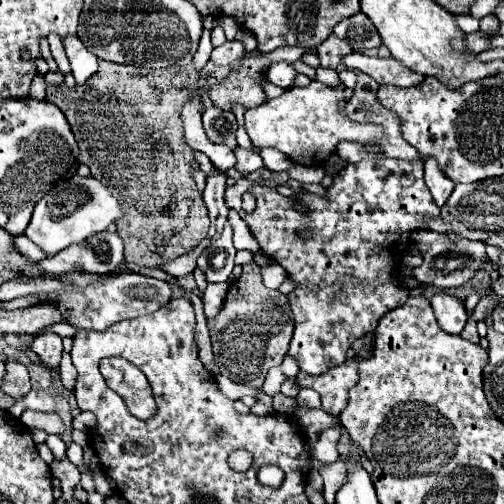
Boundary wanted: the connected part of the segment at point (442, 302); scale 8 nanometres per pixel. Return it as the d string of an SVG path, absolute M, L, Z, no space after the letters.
M439 292L431 298L435 316L439 320L439 326L449 332L449 334L459 334L467 322L467 312L465 312L465 304L463 300L459 300L457 296Z

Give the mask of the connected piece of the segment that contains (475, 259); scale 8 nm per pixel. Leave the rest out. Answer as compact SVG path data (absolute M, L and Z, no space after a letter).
M433 230L413 232L413 242L421 250L421 256L423 256L423 264L413 270L415 278L421 284L433 284L441 290L455 288L455 286L469 282L477 274L477 270L483 266L483 262L487 260L487 254L485 254L487 244L485 242L471 242L471 240L463 240L463 238L447 238L445 234L437 234Z

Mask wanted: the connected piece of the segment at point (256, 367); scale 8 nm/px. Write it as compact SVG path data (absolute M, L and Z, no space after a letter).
M257 264L243 266L243 274L231 284L221 312L207 324L221 376L251 388L259 388L269 368L283 362L293 336L293 314L287 296L263 286Z

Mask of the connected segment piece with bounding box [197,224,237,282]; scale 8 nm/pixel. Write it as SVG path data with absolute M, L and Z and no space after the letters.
M227 224L223 230L223 236L213 240L197 258L197 268L205 272L207 282L225 282L233 270L233 258L235 258L235 248L231 242L233 230Z

